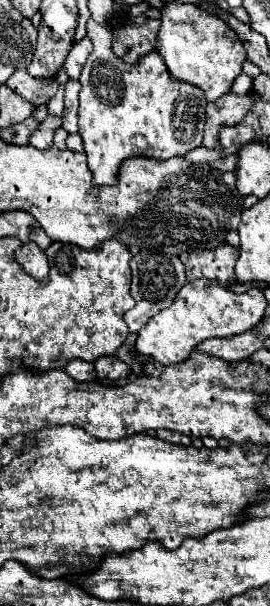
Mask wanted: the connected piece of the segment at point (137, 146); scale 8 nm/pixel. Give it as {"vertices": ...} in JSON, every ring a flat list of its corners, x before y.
{"vertices":[[88,19,88,37,94,45,92,53,80,75,80,107,78,107,78,133,84,141,84,151,88,157,88,169,94,175,94,185,112,185,116,183,116,173,122,159,128,157,154,157,154,159,170,159,178,155,186,155,190,149,202,145,204,131,204,113,206,113,206,95,200,87,194,87,186,81,172,79,168,67,158,51,150,51,140,57,138,63,130,65,112,53,112,27,98,25]]}

